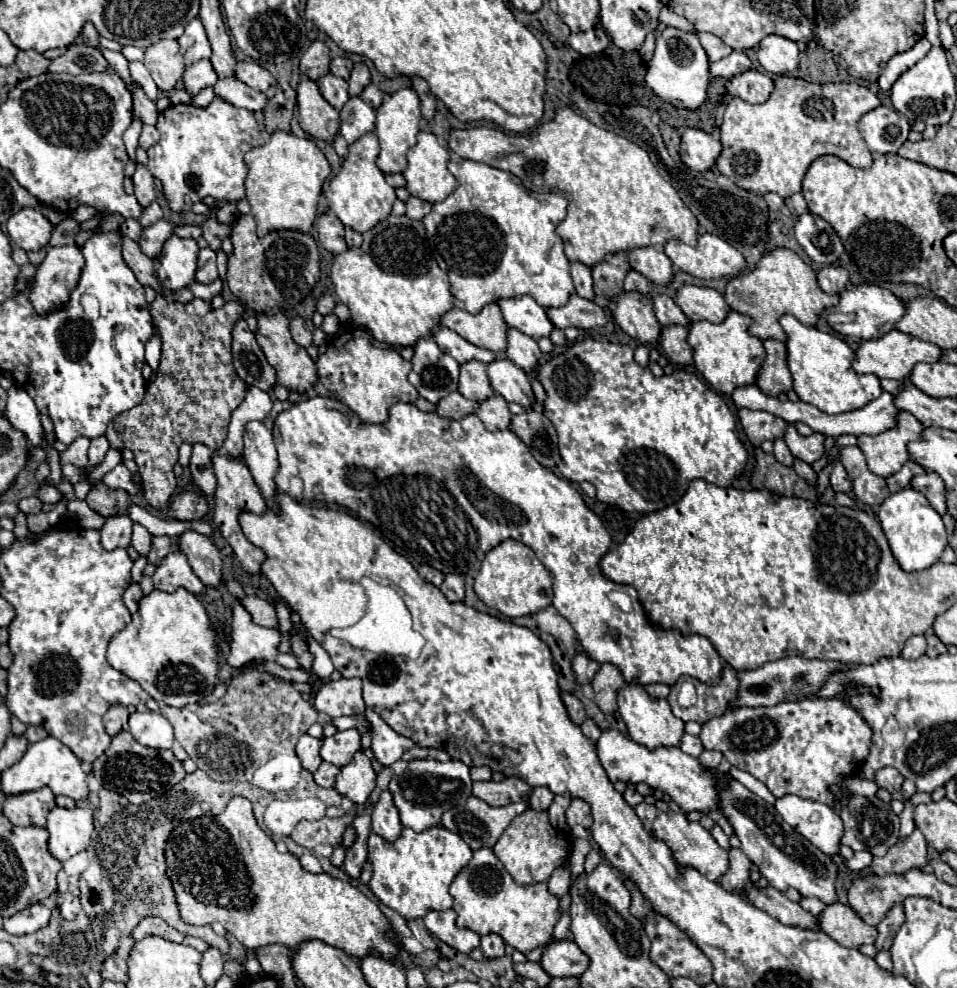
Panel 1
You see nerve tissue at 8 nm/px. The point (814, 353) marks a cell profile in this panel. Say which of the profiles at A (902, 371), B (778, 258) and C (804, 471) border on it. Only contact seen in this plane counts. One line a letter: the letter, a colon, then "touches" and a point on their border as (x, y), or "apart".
A: touches (858, 371)
B: touches (797, 319)
C: apart

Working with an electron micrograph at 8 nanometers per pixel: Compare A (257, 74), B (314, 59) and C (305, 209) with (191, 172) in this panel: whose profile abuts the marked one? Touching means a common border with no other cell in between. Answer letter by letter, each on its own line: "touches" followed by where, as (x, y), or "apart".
A: apart
B: apart
C: touches (247, 165)

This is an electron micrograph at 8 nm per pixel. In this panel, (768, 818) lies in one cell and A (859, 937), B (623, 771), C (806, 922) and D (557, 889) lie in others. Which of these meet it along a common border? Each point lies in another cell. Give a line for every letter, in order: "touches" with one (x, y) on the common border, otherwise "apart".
A: touches (825, 907)
B: touches (721, 792)
C: touches (807, 910)
D: apart

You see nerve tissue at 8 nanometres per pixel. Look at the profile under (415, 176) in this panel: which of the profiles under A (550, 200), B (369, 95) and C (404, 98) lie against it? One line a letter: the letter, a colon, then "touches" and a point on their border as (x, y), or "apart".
A: touches (453, 177)
B: apart
C: touches (408, 149)

